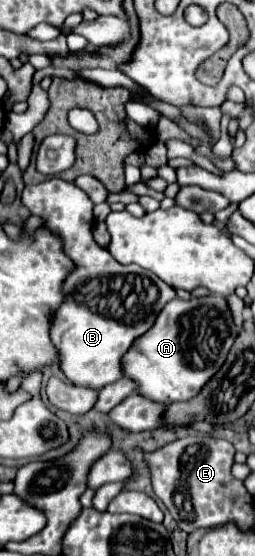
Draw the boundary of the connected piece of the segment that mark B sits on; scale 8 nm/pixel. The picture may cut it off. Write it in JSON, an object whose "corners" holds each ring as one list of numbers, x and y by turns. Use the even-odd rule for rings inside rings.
{"corners":[[51,178,35,186,25,186,21,200,31,214,45,218,45,228,57,232,65,240,65,252,75,262,75,270,63,286,67,300,57,310,51,328,51,340,61,354,59,366,73,384,95,390,113,384,123,376,123,354,131,348,135,338,153,326,157,314,169,300,177,298,177,294,153,272,137,264,123,266,115,262,105,248,97,246,91,234,93,202,73,182]]}

